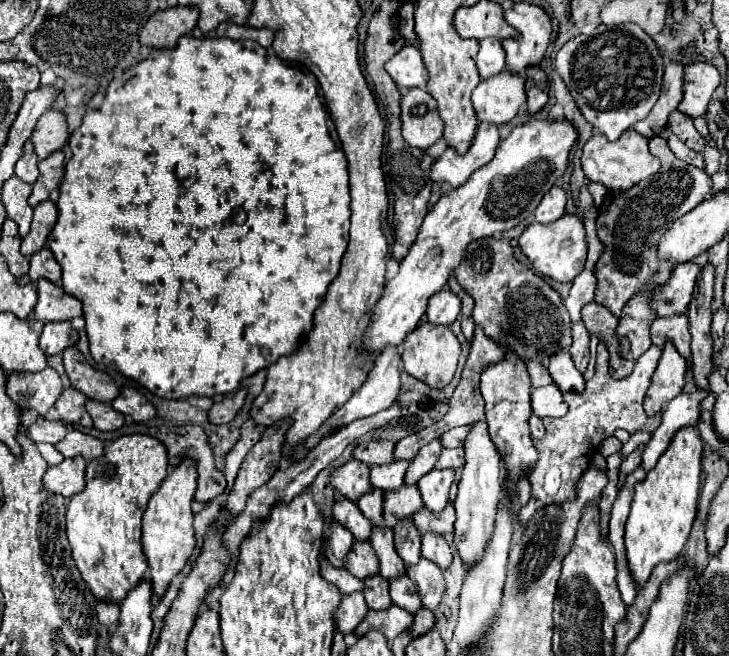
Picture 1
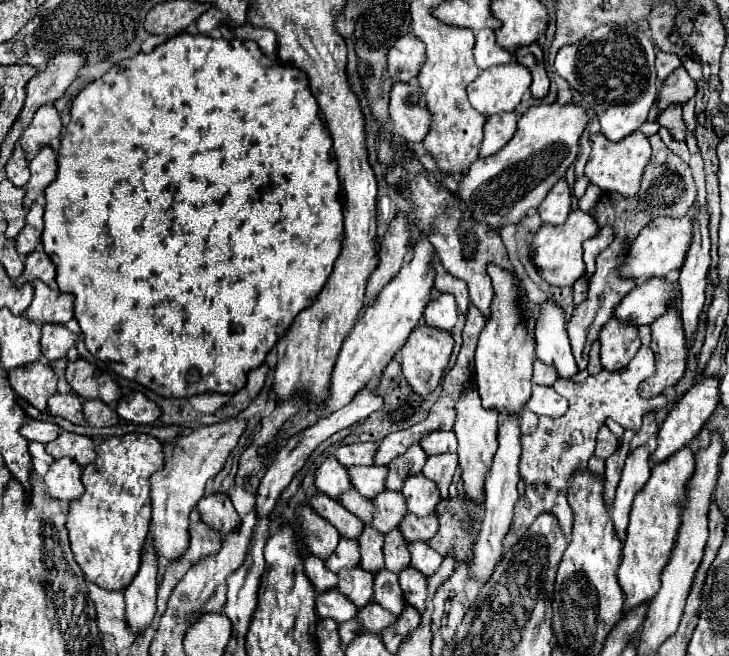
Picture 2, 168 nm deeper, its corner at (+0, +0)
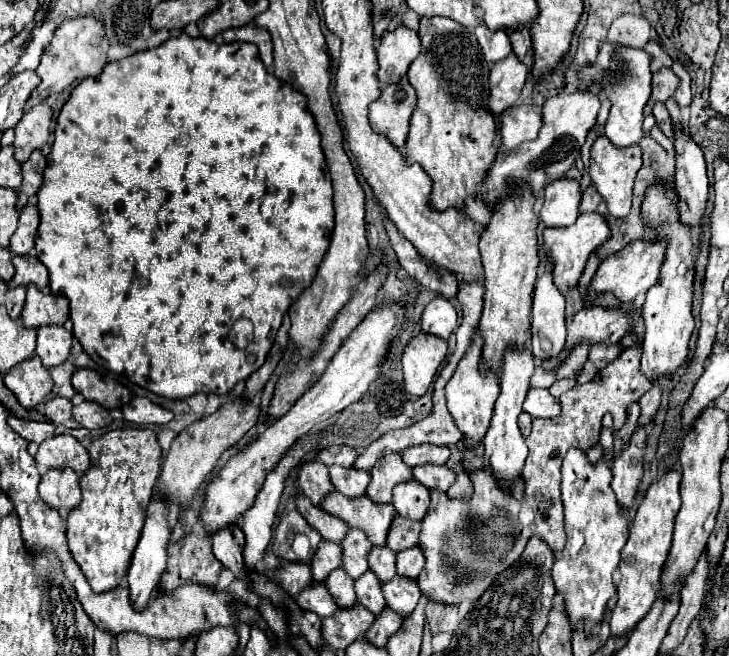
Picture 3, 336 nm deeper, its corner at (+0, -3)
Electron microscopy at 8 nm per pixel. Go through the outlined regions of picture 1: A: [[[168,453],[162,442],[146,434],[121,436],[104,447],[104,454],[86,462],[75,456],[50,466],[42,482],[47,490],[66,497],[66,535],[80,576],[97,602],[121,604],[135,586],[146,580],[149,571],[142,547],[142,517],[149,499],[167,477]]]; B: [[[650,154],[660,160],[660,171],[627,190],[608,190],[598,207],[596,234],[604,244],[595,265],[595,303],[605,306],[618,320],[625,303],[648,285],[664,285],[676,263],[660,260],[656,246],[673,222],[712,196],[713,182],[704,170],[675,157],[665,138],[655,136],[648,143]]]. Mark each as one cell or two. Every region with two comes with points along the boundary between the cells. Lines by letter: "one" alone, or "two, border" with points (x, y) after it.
A: two, border (88, 462), (85, 466), (84, 488), (67, 500)
B: one

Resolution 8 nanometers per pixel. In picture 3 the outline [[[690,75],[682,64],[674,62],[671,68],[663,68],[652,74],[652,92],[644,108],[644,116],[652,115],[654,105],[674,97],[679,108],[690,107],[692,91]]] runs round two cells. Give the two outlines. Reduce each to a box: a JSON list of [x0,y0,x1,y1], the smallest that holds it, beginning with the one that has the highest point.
[[670,62,692,108],[644,68,681,116]]

